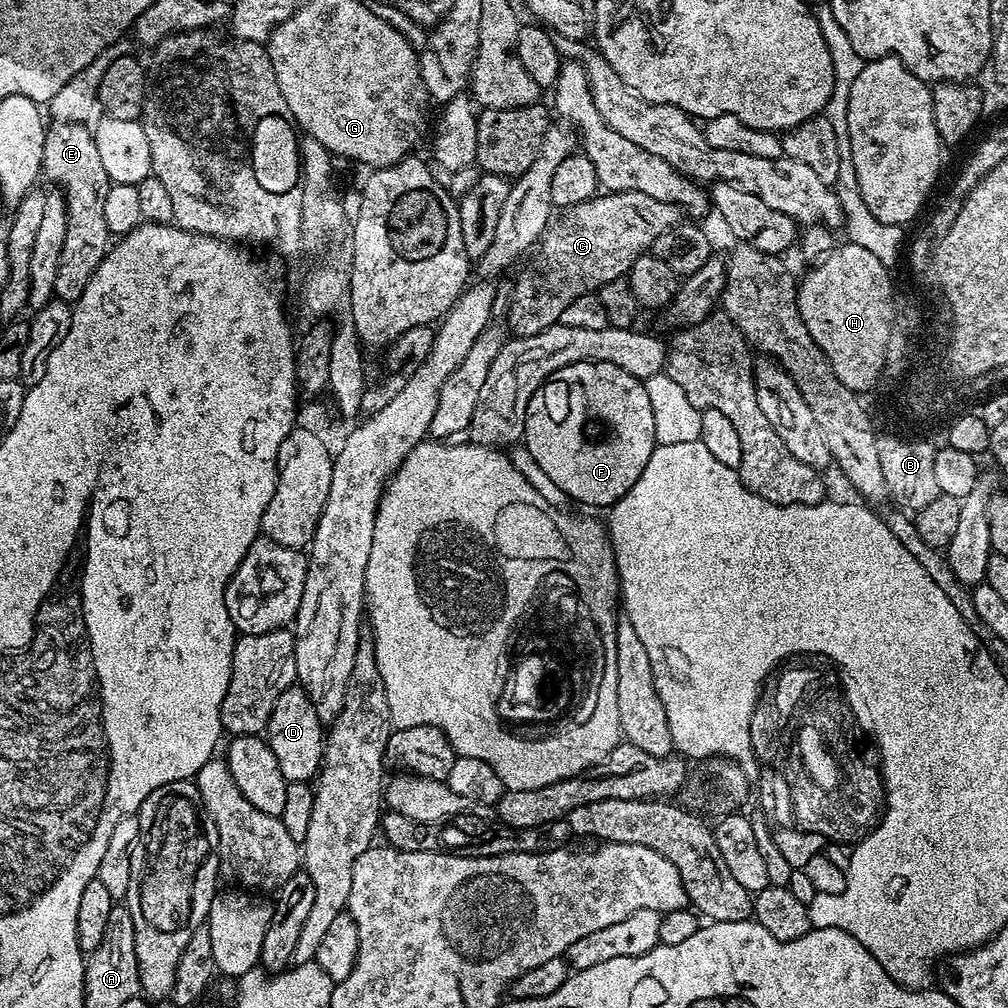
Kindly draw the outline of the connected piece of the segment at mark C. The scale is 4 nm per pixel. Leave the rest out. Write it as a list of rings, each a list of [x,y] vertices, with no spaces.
[[[641,192],[597,194],[561,216],[564,217],[557,219],[539,241],[540,265],[536,272],[518,277],[512,288],[508,328],[513,337],[542,334],[542,330],[560,323],[562,310],[574,298],[599,293],[606,282],[625,279],[635,260],[651,249],[654,238],[682,220],[681,209],[676,205],[658,202],[658,198]]]

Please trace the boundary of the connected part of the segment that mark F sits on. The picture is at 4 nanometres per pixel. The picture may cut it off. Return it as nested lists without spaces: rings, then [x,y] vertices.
[[[574,362],[570,366],[562,366],[562,370],[558,370],[550,379],[545,380],[544,385],[530,398],[526,410],[522,444],[534,456],[534,461],[538,462],[538,466],[542,466],[543,473],[568,495],[569,501],[577,500],[580,504],[597,504],[598,507],[607,509],[624,497],[626,490],[630,490],[630,486],[634,486],[634,482],[638,482],[638,474],[642,474],[646,462],[650,462],[650,454],[658,447],[654,428],[654,413],[651,410],[650,395],[647,394],[645,381],[626,374],[626,370],[622,370],[610,362],[594,362],[593,364]]]

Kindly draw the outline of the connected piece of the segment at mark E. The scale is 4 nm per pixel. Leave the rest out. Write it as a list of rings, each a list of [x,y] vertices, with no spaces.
[[[53,123],[45,134],[41,169],[43,179],[48,179],[52,186],[63,192],[68,201],[66,242],[62,242],[62,258],[58,258],[52,295],[75,305],[110,247],[110,233],[106,226],[106,194],[110,181],[102,166],[102,158],[98,158],[92,128],[88,124]]]

